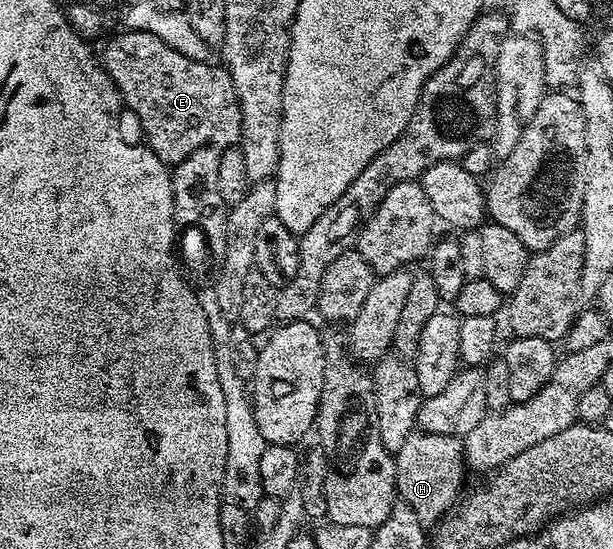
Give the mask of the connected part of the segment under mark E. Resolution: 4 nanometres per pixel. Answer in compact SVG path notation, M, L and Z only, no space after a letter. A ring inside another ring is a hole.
M122 30L121 35L114 34L105 52L101 55L99 70L109 84L109 95L117 98L121 107L126 107L133 114L133 123L137 126L140 146L144 147L153 160L162 165L176 162L193 147L206 138L208 131L213 135L232 136L235 131L236 111L233 97L224 82L221 83L196 59L183 57L155 37L155 33L146 31Z

